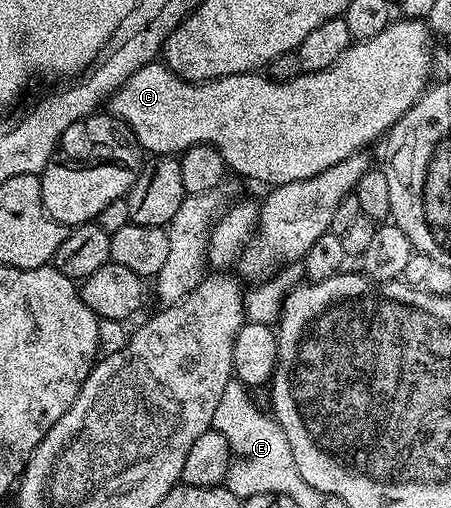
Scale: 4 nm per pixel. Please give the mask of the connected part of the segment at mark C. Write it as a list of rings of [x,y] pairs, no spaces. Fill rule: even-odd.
[[[397,18],[388,24],[383,34],[350,43],[339,62],[325,72],[307,72],[287,82],[251,72],[194,82],[182,80],[164,63],[154,62],[143,66],[143,70],[135,70],[108,100],[107,108],[137,135],[146,153],[180,154],[192,144],[210,144],[219,150],[232,171],[234,168],[249,180],[262,180],[268,186],[276,186],[311,178],[335,166],[335,162],[343,162],[343,158],[362,151],[369,146],[365,144],[381,135],[382,139],[426,91],[434,52],[435,40],[424,19]]]

